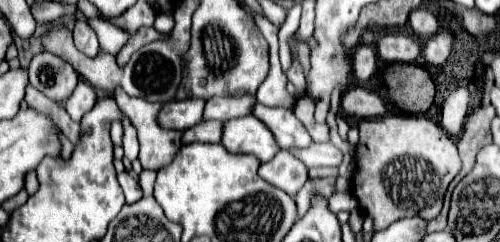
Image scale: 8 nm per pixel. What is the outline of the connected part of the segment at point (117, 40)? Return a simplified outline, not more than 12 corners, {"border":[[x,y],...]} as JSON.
{"border":[[90,19],[102,51],[116,55],[128,39],[122,37],[122,29]]}

